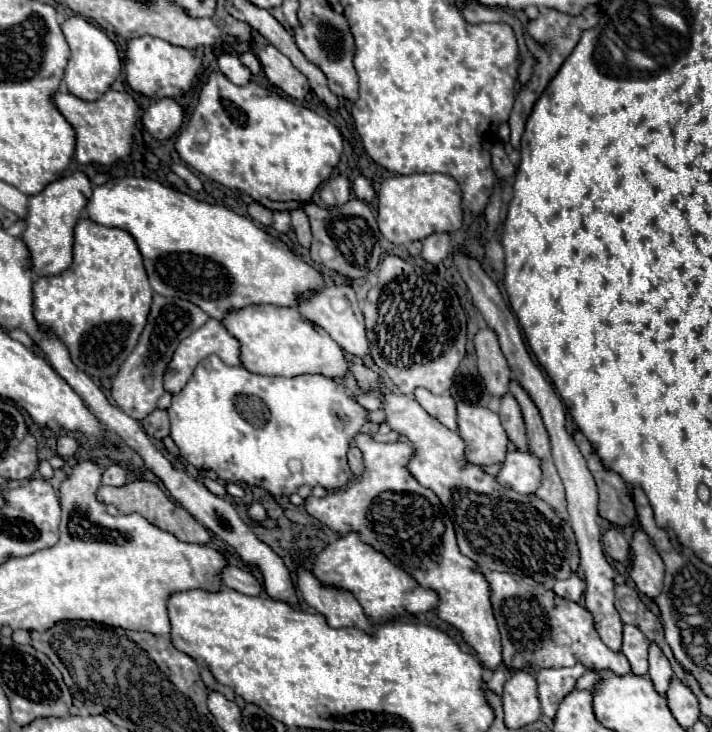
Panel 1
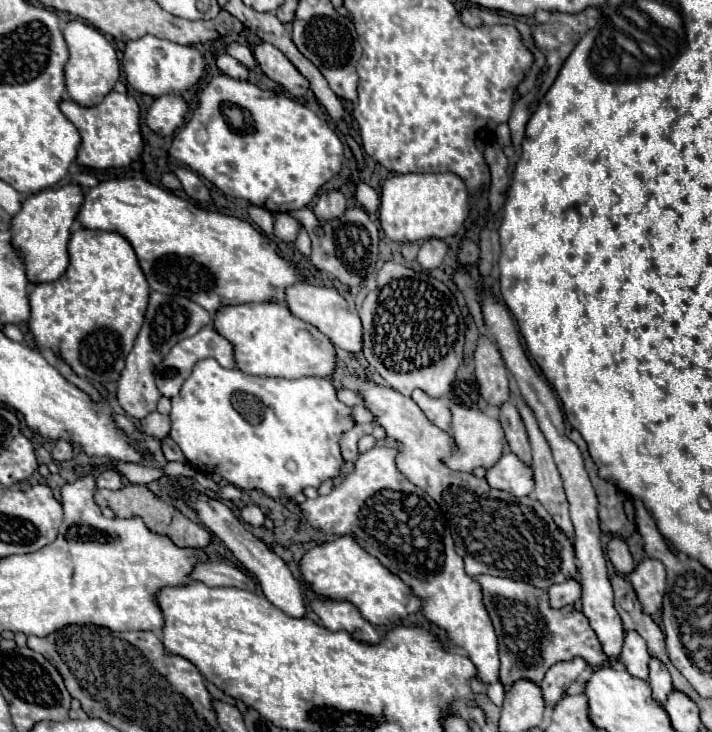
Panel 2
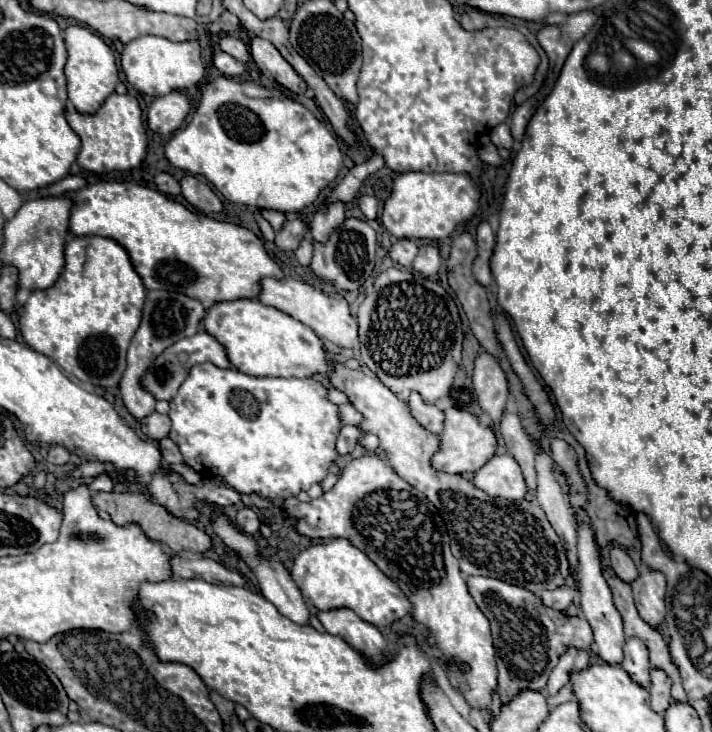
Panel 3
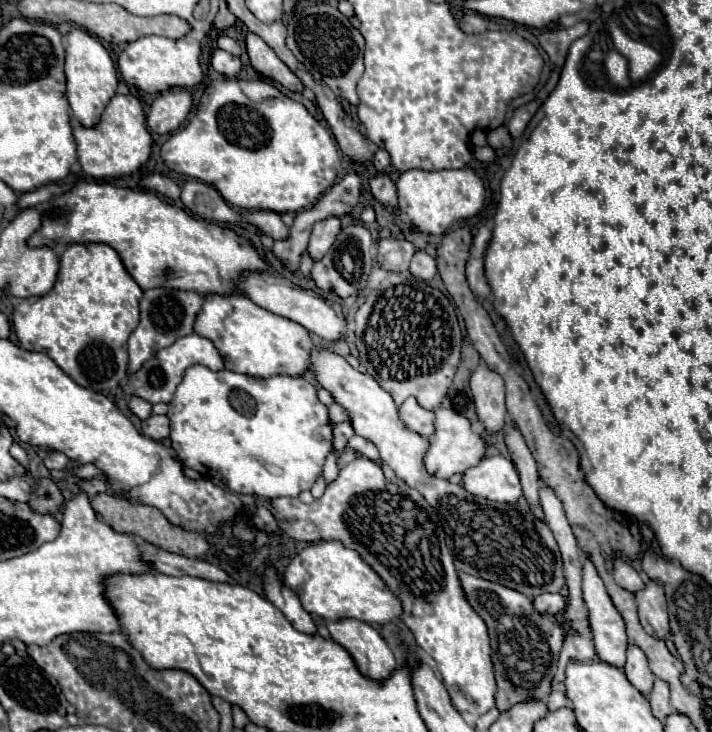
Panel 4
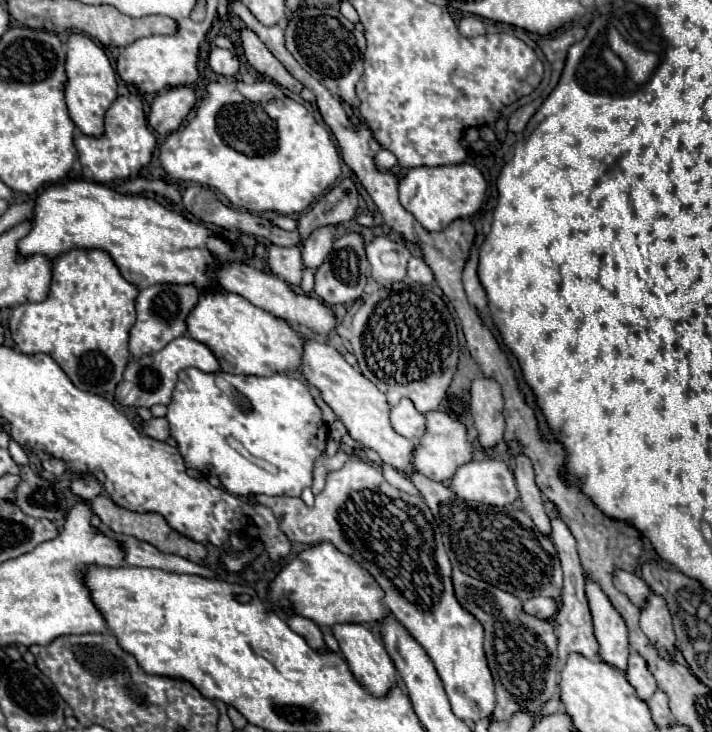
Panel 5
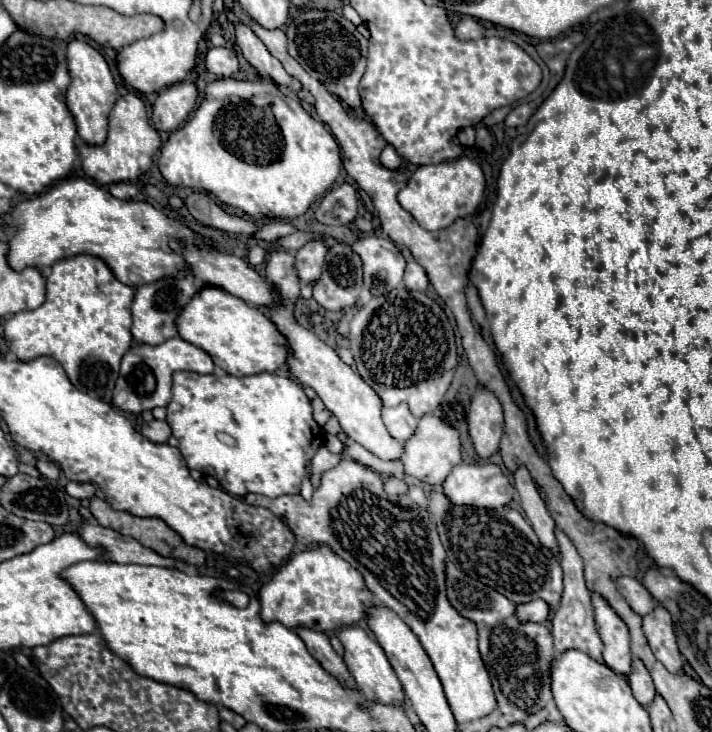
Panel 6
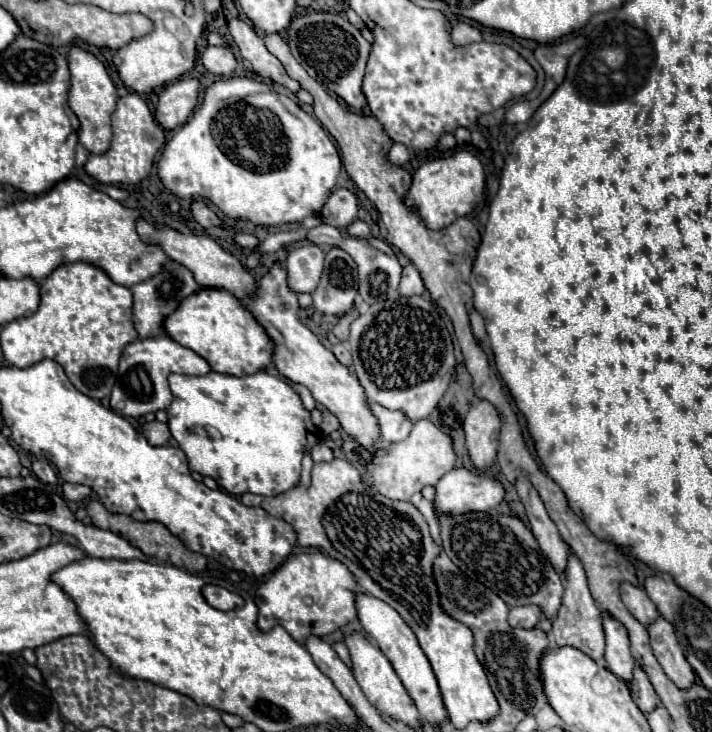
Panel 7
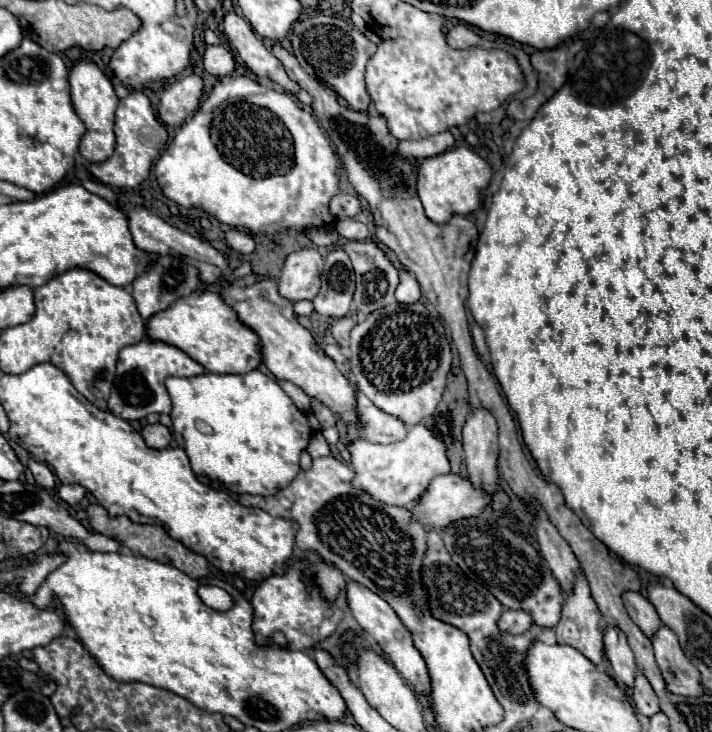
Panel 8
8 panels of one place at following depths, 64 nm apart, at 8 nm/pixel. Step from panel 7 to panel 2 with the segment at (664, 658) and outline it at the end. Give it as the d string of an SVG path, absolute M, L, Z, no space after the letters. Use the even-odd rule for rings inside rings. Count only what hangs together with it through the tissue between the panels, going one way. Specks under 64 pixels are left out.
M642 558L630 574L630 582L638 594L644 612L654 614L656 610L660 610L666 586L666 570L660 560Z

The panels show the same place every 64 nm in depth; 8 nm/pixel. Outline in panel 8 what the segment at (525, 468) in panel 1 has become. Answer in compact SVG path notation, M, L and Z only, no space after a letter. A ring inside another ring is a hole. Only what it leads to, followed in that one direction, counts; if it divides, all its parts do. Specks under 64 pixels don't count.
M450 472L450 474L438 476L436 480L432 480L432 484L428 486L428 494L422 496L422 502L416 504L412 508L412 512L414 512L416 520L422 522L424 526L442 530L454 520L482 514L482 510L492 502L492 498L494 498L494 492L488 492L484 488L476 488L476 486L472 486L472 482L466 476Z

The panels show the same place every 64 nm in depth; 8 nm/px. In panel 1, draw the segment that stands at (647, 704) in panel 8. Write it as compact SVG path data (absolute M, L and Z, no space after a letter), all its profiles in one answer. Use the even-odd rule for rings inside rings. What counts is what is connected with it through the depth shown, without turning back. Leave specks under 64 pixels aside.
M624 624L622 654L628 658L634 674L644 676L648 672L648 638L640 632L640 628Z

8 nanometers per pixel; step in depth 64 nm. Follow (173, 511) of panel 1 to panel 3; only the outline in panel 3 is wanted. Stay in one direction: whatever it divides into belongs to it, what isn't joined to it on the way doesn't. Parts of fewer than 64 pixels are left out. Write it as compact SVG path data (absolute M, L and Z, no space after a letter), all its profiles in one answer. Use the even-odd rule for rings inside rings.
M94 492L92 494L92 502L94 502L94 506L98 510L110 512L110 516L112 516L112 520L116 524L138 522L144 528L144 532L146 532L148 538L166 544L172 552L182 552L182 550L188 550L188 552L206 552L210 548L210 536L204 530L196 528L188 520L182 520L182 518L170 514L164 506L154 504L142 492Z

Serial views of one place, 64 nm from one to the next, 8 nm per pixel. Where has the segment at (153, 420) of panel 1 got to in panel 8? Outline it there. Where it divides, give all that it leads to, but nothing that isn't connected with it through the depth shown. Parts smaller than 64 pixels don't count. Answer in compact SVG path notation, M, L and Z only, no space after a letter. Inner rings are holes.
M146 424L142 428L142 436L144 436L144 442L150 446L150 448L166 448L172 440L172 434L170 430L164 426L164 424Z

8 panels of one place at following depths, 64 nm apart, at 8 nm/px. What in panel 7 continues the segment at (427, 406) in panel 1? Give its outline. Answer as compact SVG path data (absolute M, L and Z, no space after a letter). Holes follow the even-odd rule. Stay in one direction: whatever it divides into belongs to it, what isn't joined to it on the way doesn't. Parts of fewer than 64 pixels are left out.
M370 402L370 404L372 404L372 412L380 420L382 440L400 442L408 436L408 432L412 430L412 420L402 410L388 410L376 402Z

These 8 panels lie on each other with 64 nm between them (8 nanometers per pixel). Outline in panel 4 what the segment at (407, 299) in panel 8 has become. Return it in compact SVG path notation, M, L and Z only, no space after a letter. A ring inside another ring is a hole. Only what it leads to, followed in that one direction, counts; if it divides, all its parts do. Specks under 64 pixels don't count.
M418 250L416 256L412 258L410 262L410 272L416 276L416 278L422 278L422 280L432 280L438 272L436 268L436 256L428 254L426 250Z

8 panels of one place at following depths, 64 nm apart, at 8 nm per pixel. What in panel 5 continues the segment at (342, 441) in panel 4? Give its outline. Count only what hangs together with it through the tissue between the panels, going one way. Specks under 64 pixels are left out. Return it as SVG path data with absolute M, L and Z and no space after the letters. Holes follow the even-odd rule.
M336 420L336 422L328 424L328 432L330 432L330 438L332 438L334 442L338 442L338 444L342 444L342 436L346 436L346 434L348 434L346 426L344 426L340 420Z

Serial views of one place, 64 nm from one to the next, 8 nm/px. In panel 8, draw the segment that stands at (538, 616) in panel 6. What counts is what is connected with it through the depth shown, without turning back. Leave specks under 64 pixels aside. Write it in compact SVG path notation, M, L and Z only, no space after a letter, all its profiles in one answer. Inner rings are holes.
M504 610L504 616L500 618L500 630L506 632L516 632L522 634L526 630L530 630L530 626L534 624L532 614L524 612L524 610Z

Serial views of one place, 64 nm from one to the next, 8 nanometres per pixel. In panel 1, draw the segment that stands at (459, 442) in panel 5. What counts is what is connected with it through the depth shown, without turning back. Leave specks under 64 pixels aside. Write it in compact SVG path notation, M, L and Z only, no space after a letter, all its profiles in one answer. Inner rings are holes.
M458 402L458 434L468 444L468 460L472 460L472 464L488 466L506 460L510 440L496 412Z

